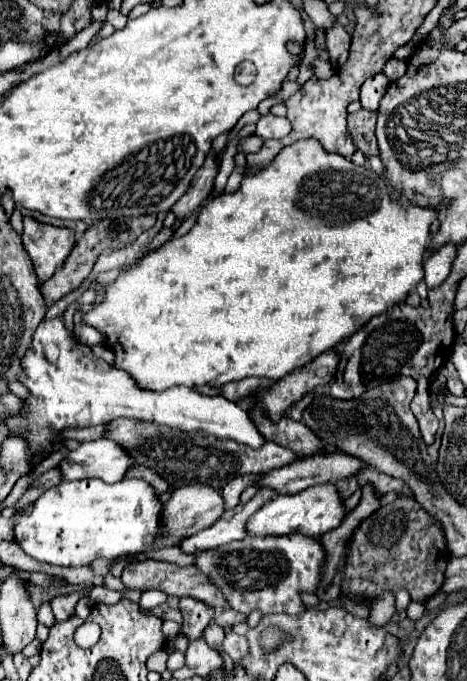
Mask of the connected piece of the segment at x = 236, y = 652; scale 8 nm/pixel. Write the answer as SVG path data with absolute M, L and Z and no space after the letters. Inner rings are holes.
M228 632L226 638L224 638L224 652L234 660L242 660L242 656L246 656L248 652L248 640L246 636L238 636L234 632Z

